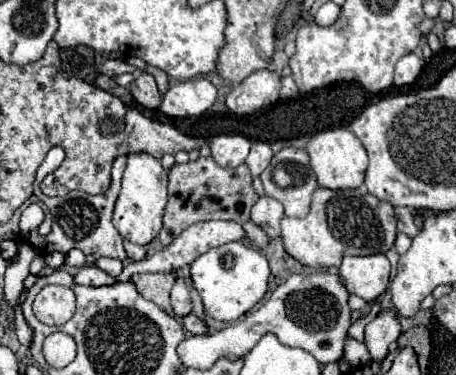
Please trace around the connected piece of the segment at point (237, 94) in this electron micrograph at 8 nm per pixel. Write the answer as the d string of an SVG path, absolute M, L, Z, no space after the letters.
M256 70L226 94L226 106L238 116L254 114L280 98L280 76L272 70Z

